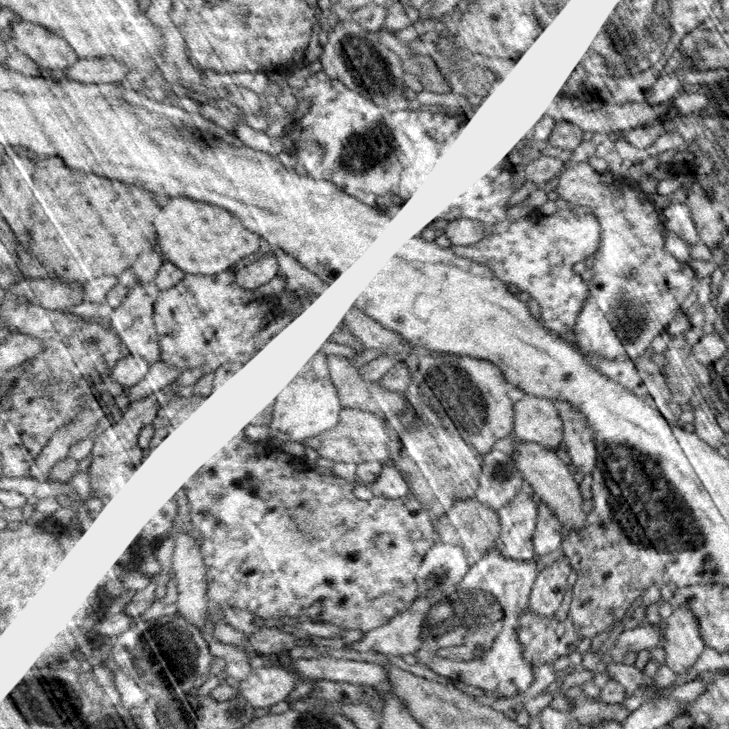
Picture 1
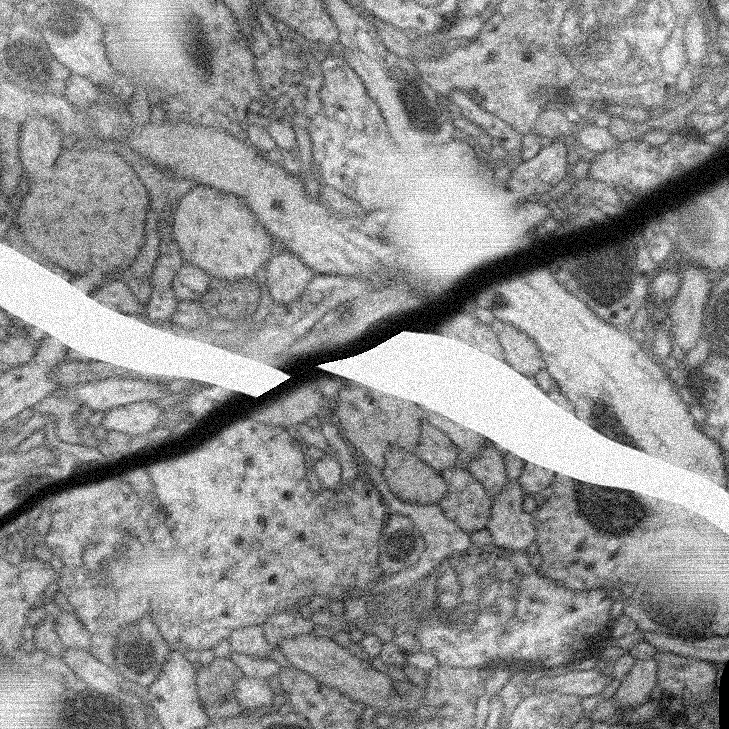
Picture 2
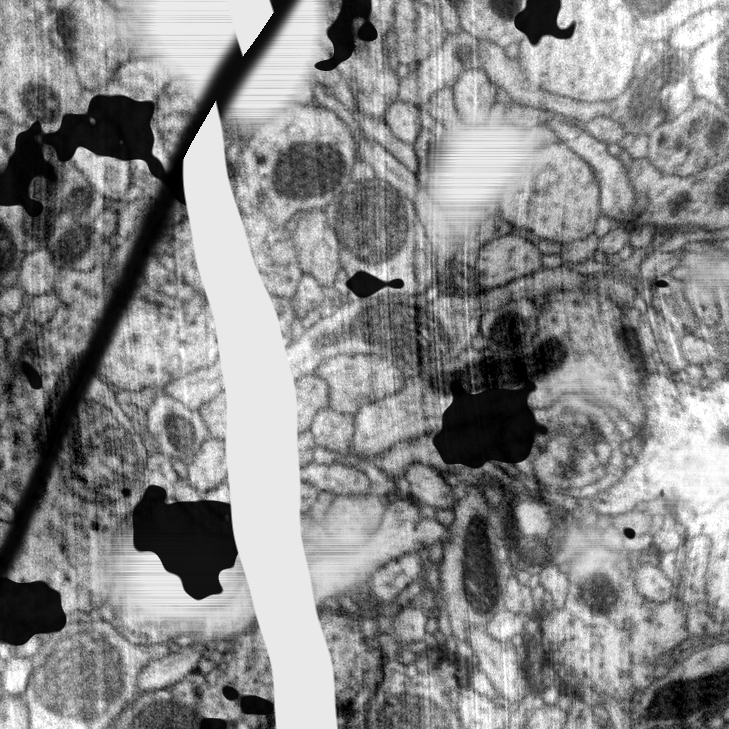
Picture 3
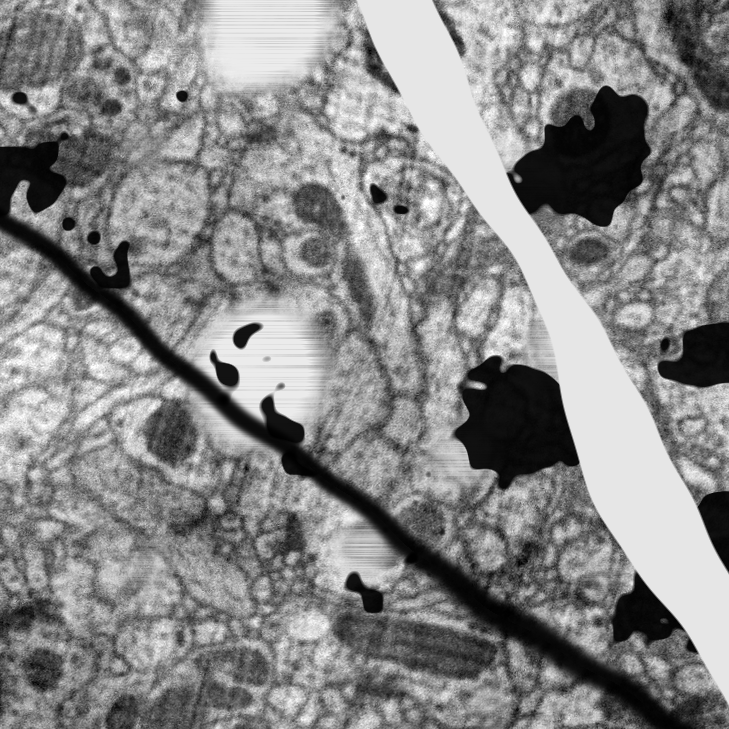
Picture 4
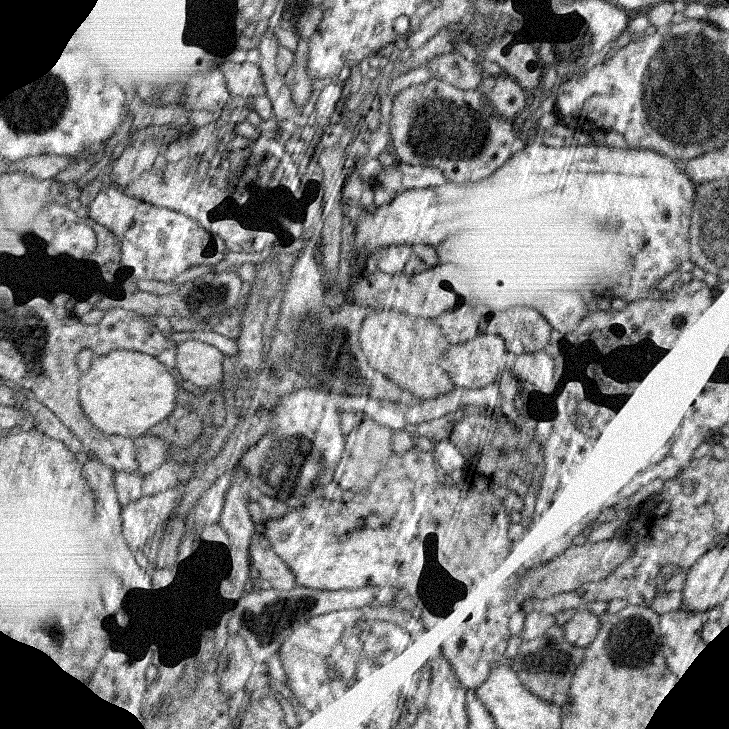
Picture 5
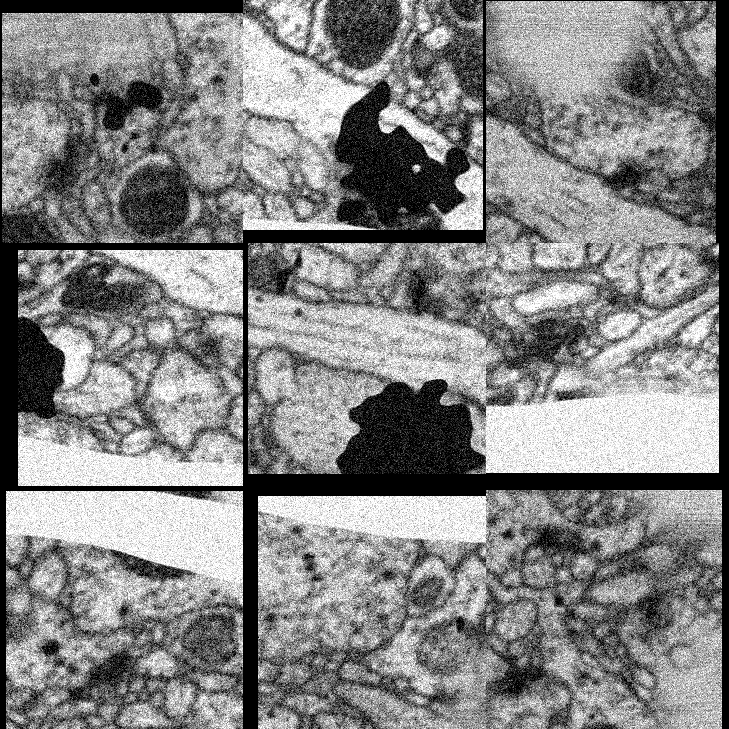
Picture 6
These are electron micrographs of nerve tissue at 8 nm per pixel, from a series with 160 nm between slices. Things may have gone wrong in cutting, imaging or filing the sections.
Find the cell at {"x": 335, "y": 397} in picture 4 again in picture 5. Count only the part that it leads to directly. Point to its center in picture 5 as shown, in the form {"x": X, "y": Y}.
{"x": 406, "y": 349}

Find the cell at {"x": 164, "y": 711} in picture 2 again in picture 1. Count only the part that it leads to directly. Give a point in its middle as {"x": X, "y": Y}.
{"x": 215, "y": 721}

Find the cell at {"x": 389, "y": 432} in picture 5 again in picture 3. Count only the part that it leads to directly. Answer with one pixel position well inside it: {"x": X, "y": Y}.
{"x": 317, "y": 248}

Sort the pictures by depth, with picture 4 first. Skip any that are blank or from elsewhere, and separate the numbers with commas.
4, 3, 5, 2, 6, 1

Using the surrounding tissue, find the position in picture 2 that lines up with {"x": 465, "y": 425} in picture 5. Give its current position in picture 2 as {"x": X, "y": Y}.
{"x": 353, "y": 483}

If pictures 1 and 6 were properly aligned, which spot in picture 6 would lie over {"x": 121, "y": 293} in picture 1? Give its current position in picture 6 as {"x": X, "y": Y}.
{"x": 610, "y": 252}

